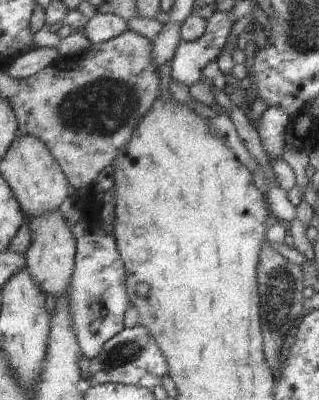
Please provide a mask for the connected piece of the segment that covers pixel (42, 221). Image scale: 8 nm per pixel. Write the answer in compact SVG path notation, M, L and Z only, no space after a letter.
M62 210L42 214L26 222L32 228L32 244L25 253L27 268L32 278L36 278L36 282L42 286L42 290L58 300L71 290L72 277L75 274L77 243L72 228L68 226L68 220L64 218Z

